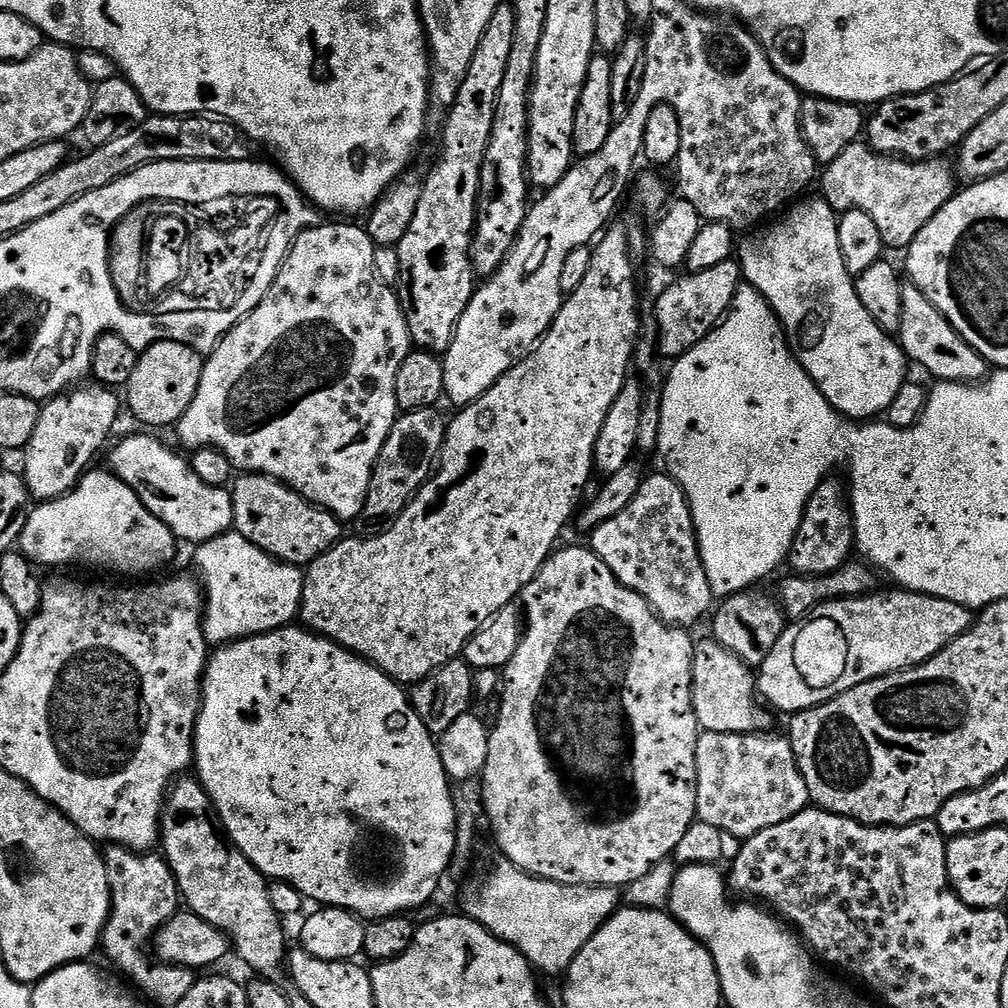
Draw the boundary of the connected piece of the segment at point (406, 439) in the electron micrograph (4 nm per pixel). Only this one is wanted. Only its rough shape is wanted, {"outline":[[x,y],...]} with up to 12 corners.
{"outline":[[436,408],[405,412],[372,469],[357,533],[381,536],[433,475]]}

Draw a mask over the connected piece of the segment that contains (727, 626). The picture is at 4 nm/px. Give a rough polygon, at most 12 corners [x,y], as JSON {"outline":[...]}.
{"outline":[[756,591],[721,599],[711,635],[749,666],[766,662],[784,610]]}

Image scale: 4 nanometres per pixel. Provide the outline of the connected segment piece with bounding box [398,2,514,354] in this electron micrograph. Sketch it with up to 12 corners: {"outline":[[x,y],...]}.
{"outline":[[502,2],[398,245],[413,345],[447,352],[478,287],[482,162],[513,47]]}

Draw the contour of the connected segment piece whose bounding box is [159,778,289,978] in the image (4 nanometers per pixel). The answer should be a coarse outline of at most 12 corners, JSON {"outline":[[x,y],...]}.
{"outline":[[199,779],[173,783],[159,847],[187,911],[257,977],[289,948],[269,881]]}

